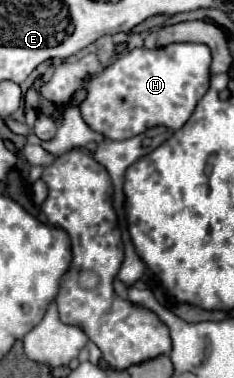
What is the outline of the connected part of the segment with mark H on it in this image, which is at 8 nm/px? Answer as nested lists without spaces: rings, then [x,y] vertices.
[[[168,44],[162,48],[146,50],[146,48],[134,48],[126,54],[122,54],[118,60],[114,60],[108,66],[102,66],[96,54],[86,54],[76,62],[62,62],[56,66],[54,76],[40,88],[40,94],[50,100],[56,106],[54,120],[62,118],[62,108],[66,108],[76,90],[86,90],[86,98],[78,104],[80,114],[84,122],[98,134],[110,140],[126,140],[138,134],[144,134],[152,126],[166,126],[168,130],[182,128],[190,114],[194,112],[194,106],[198,100],[208,92],[210,88],[210,50],[208,46],[200,44]]]

